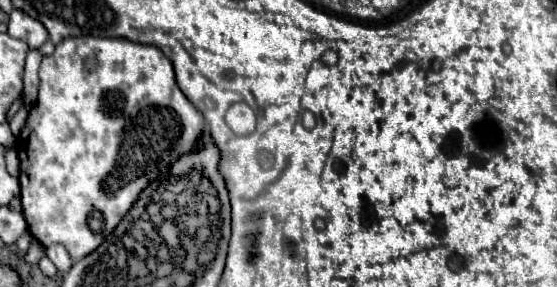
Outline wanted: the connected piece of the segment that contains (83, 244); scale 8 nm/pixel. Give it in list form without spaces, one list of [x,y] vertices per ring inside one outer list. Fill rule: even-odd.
[[[83,35],[83,37],[65,37],[59,45],[55,45],[55,51],[45,57],[41,61],[41,69],[39,69],[39,97],[35,107],[29,111],[29,117],[25,121],[25,129],[21,129],[19,137],[17,137],[17,153],[21,159],[21,205],[23,205],[23,215],[25,221],[29,225],[31,235],[43,245],[49,247],[53,243],[61,243],[67,247],[69,255],[73,257],[73,261],[79,261],[83,257],[87,257],[89,253],[93,253],[113,231],[115,227],[121,223],[121,219],[125,217],[125,213],[133,207],[133,203],[139,199],[141,191],[155,181],[157,177],[161,177],[163,173],[169,171],[171,163],[177,161],[181,155],[197,151],[199,149],[199,139],[205,133],[207,125],[203,115],[189,103],[189,99],[181,93],[181,89],[175,83],[175,73],[173,73],[173,65],[171,61],[153,45],[143,45],[143,43],[133,43],[129,39],[121,39],[121,37],[93,37],[93,35]],[[137,115],[137,133],[125,133],[125,123],[127,119]]]

